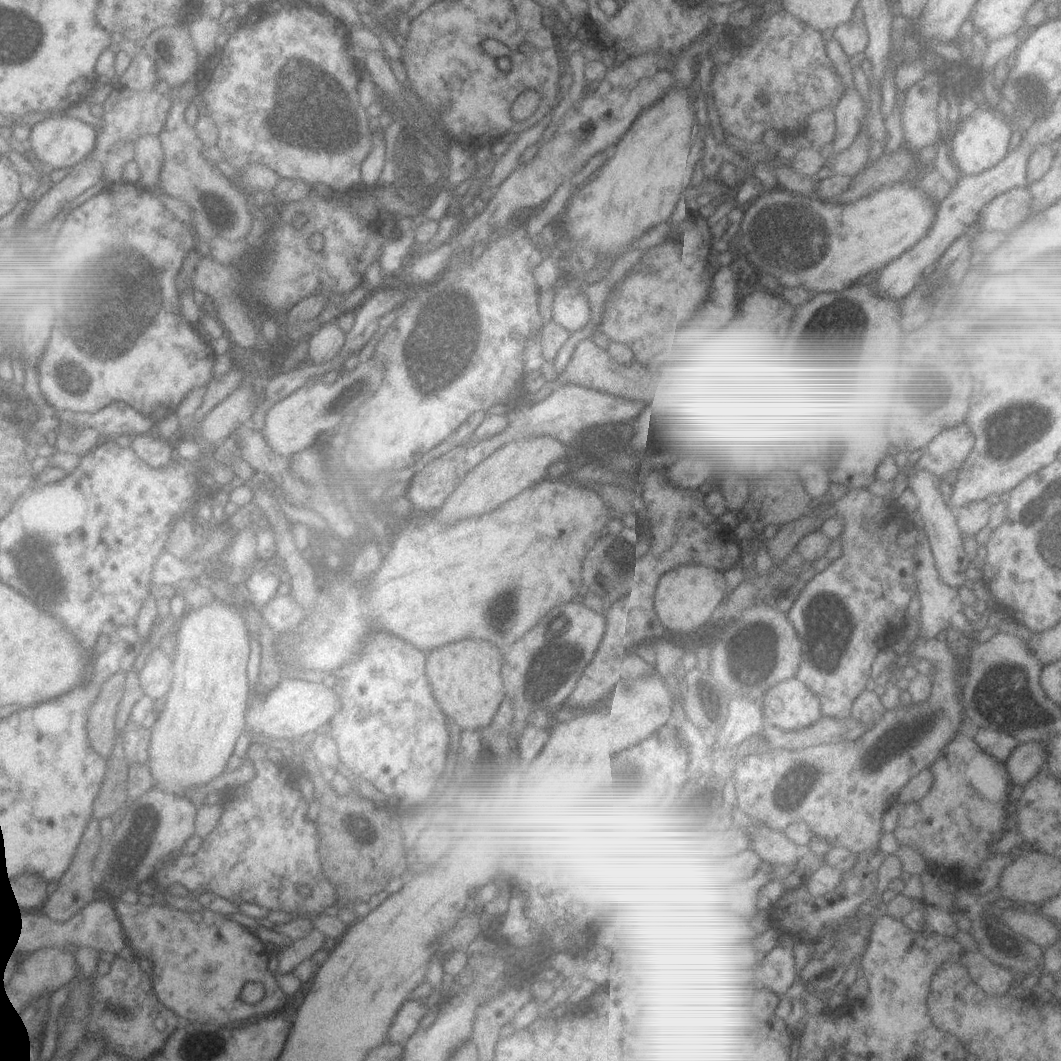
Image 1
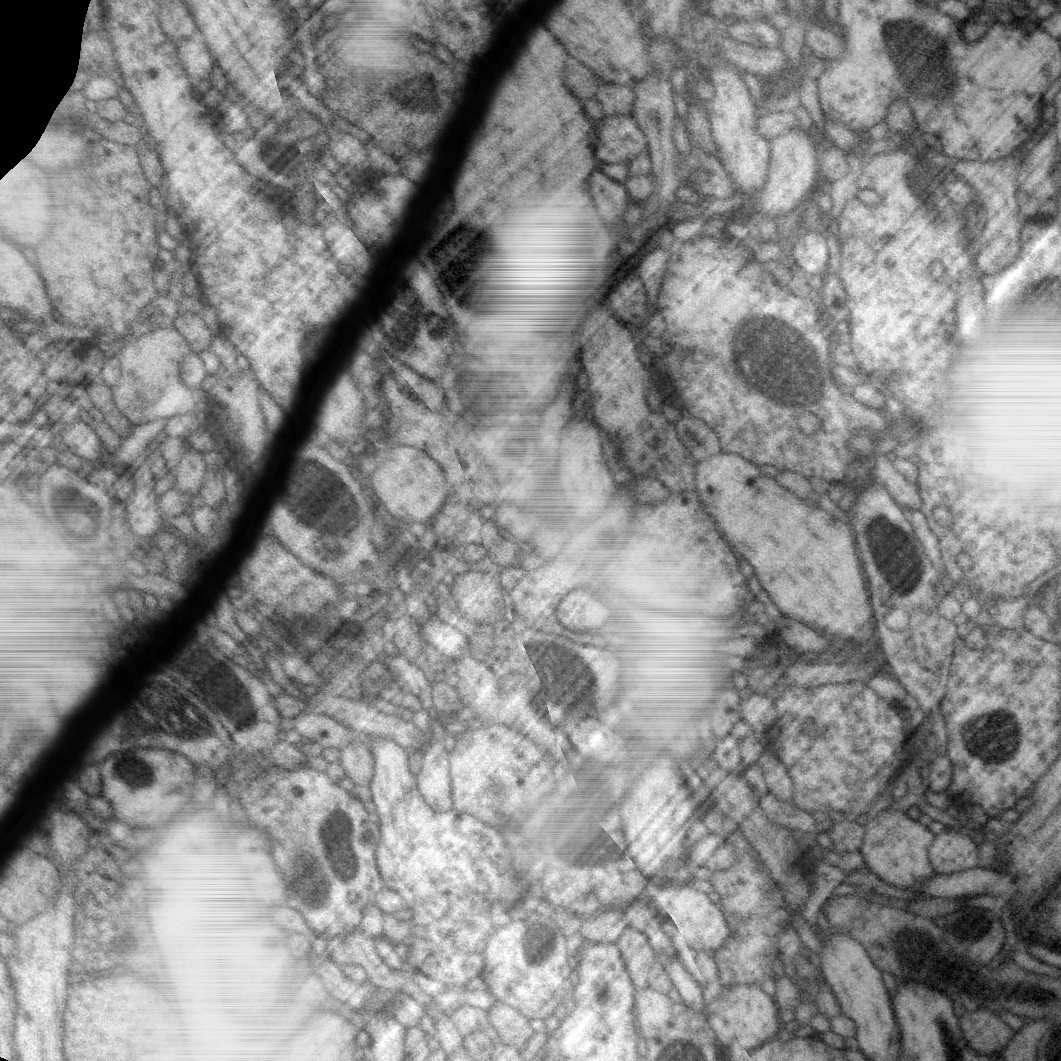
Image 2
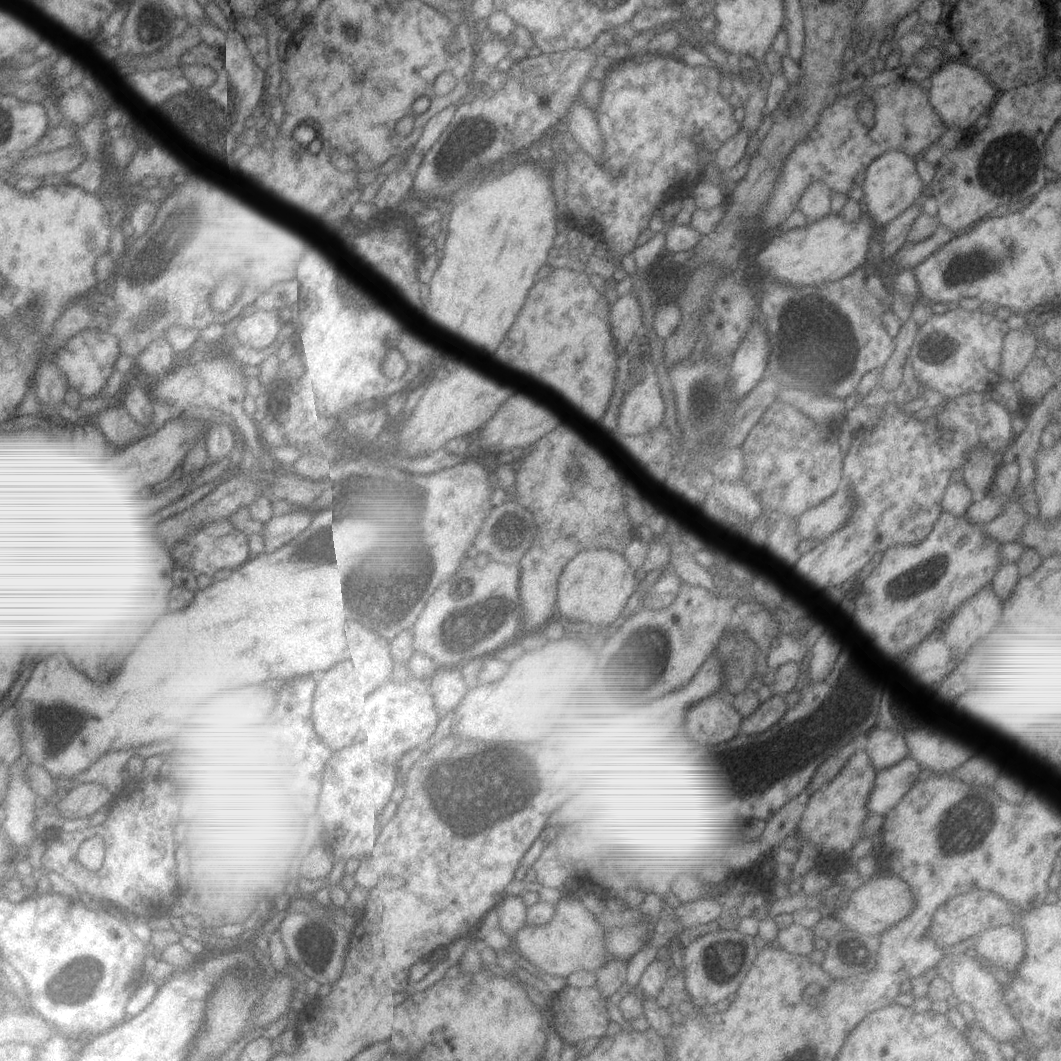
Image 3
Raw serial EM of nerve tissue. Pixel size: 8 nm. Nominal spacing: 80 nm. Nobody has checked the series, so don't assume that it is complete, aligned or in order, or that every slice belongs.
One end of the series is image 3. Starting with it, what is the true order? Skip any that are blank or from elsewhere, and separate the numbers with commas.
3, 2, 1

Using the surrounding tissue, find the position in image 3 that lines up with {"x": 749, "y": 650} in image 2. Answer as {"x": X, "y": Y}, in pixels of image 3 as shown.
{"x": 611, "y": 242}

